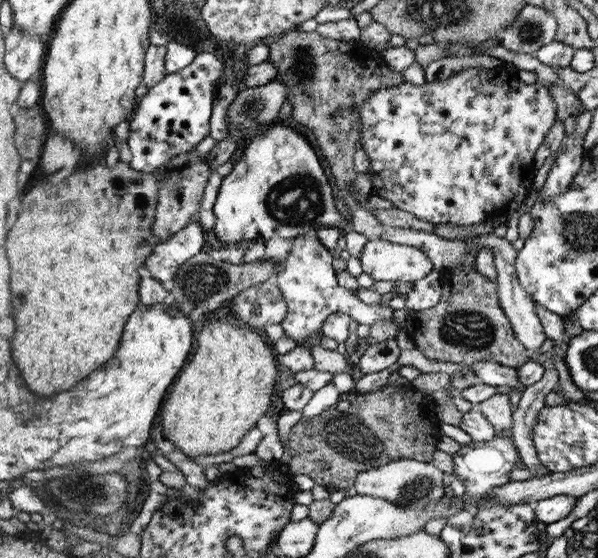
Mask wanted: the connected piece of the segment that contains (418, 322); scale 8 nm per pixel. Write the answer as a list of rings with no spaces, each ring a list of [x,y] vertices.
[[[472,246],[466,258],[450,273],[445,273],[446,289],[442,303],[411,314],[409,321],[414,342],[430,360],[466,365],[477,361],[495,361],[506,367],[518,368],[527,362],[526,349],[518,340],[501,305],[498,281],[492,281],[478,272],[475,259],[481,250]]]

